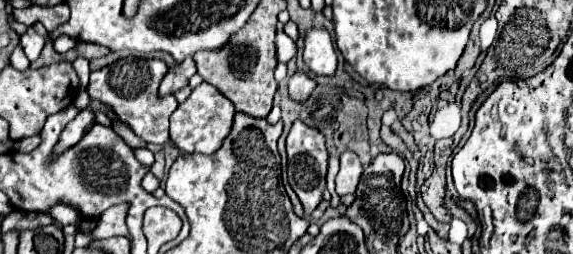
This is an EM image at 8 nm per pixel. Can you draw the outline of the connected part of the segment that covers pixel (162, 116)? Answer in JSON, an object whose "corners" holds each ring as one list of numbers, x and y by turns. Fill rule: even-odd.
{"corners":[[135,57,119,59,99,71,91,73,87,93,91,95,91,99,97,99,97,101,109,105,115,111,115,115,123,123,127,123,135,131,135,135,139,135,143,141,163,145,170,140,169,119,171,113,179,105,175,101,175,97,171,97,171,95,165,99,157,97,157,87,165,73,167,73,167,65,161,59,135,59]]}

